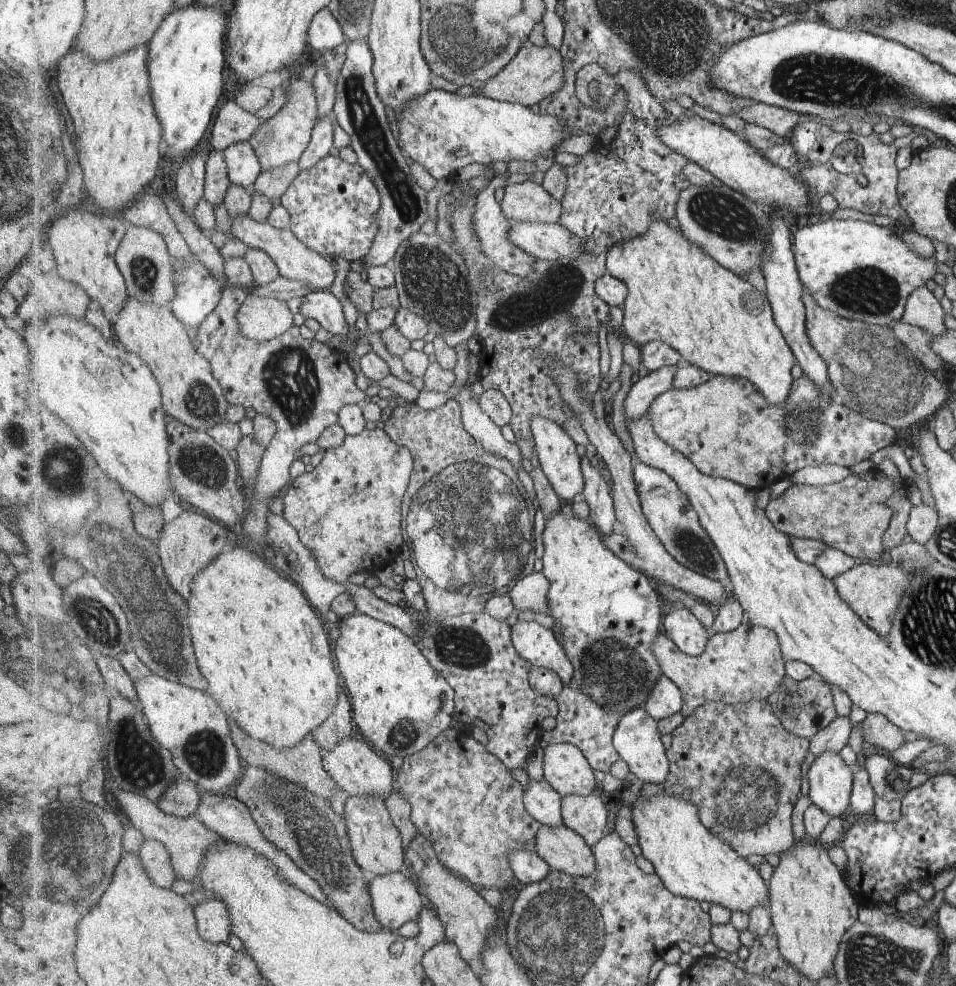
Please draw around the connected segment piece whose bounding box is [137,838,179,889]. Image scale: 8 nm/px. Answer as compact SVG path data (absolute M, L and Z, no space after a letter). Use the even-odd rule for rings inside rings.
M145 838L137 854L147 876L159 888L171 889L171 886L179 879L173 870L171 854L161 842Z

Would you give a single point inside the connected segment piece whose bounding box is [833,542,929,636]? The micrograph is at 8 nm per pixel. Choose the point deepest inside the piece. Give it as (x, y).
(872, 592)

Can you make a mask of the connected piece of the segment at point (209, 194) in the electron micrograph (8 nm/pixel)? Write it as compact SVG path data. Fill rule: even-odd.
M213 150L207 160L204 197L211 206L216 207L225 201L232 184L223 151Z

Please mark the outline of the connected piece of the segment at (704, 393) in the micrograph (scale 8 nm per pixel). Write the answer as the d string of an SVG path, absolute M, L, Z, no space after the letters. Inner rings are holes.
M807 374L794 380L794 389L783 406L771 406L762 392L747 378L731 378L715 375L713 380L697 388L672 389L649 408L655 432L673 448L685 454L707 476L733 480L747 486L749 490L761 491L771 488L780 480L787 479L803 468L834 463L845 467L855 466L869 460L879 449L894 443L895 431L881 420L866 418L861 411L855 411L832 396L823 396L822 390Z

